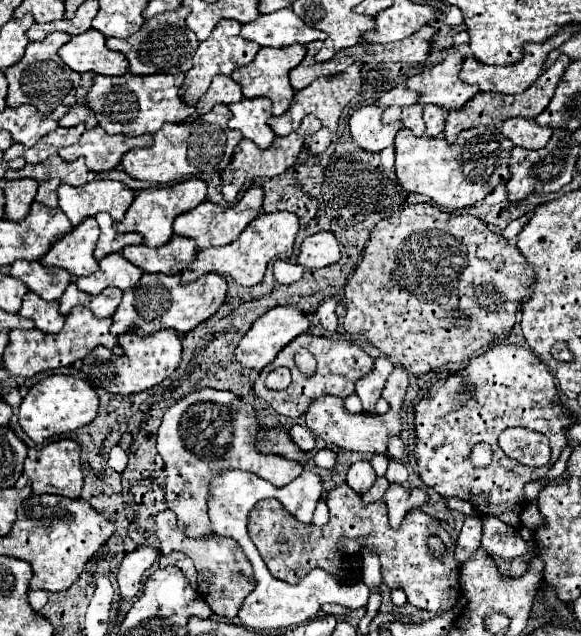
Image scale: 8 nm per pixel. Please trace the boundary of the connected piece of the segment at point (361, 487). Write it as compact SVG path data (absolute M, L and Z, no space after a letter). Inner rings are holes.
M361 460L361 462L355 462L349 472L347 472L347 484L357 492L357 494L365 494L373 482L375 482L375 470L371 466L371 462L367 460Z

